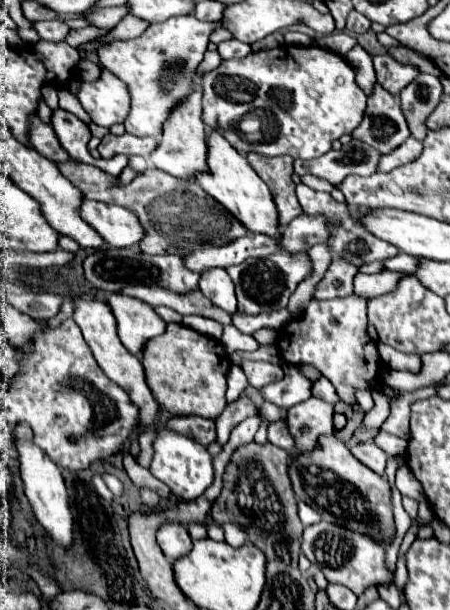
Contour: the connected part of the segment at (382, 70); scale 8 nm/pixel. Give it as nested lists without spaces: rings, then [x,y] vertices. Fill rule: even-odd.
[[[390,53],[376,55],[374,57],[374,69],[376,69],[378,81],[392,95],[398,95],[404,85],[408,85],[410,81],[414,81],[420,75],[420,71],[414,65],[400,65]]]

